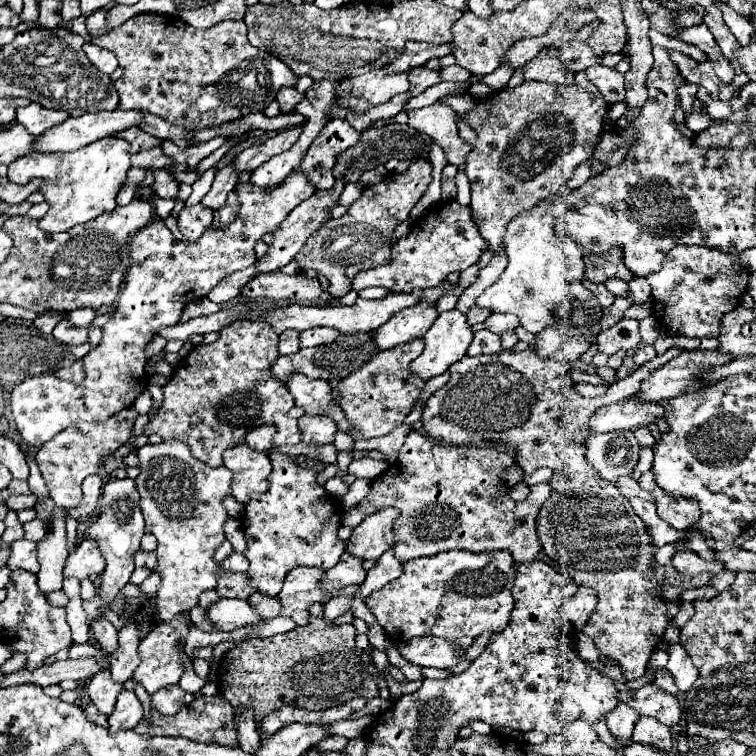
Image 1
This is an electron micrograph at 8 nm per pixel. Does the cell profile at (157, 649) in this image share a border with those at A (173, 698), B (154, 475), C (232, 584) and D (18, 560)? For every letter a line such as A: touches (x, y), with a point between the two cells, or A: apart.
A: touches (163, 687)
B: touches (172, 618)
C: apart
D: apart

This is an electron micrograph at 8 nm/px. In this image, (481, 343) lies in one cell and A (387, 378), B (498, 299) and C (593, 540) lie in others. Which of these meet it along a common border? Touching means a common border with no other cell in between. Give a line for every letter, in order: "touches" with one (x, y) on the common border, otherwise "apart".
A: apart
B: apart
C: touches (484, 353)

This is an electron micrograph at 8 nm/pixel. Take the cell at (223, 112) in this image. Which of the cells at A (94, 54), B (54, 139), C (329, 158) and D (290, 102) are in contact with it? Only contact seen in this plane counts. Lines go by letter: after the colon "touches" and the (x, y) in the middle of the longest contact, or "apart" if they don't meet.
A: touches (107, 50)
B: touches (128, 109)
C: apart
D: touches (282, 88)

